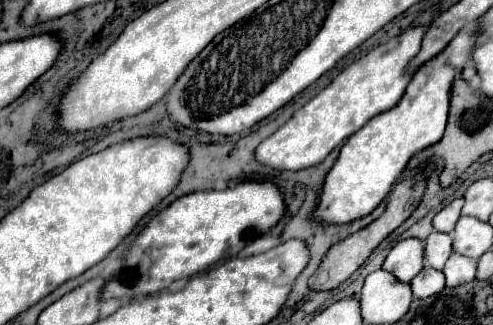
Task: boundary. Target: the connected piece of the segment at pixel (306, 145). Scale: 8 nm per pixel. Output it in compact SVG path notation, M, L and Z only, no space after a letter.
M427 25L409 27L401 35L371 49L365 57L343 69L323 91L319 91L309 103L295 111L295 115L283 127L279 127L257 147L257 161L281 171L307 169L321 163L339 143L349 139L369 119L395 107L403 97L407 83L411 81L411 73L407 71L407 67L409 61L417 57L427 29Z

